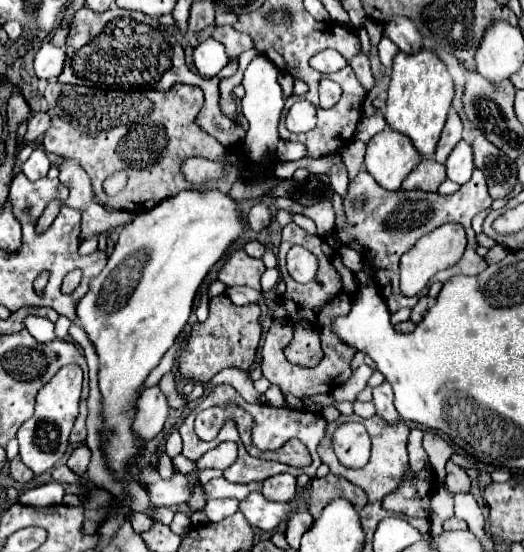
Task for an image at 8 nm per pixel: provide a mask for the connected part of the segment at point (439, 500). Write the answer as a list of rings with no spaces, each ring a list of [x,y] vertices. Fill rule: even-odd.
[[[444,486],[436,488],[436,494],[432,494],[432,532],[440,534],[442,532],[442,522],[446,518],[454,516],[454,498],[444,490]]]

